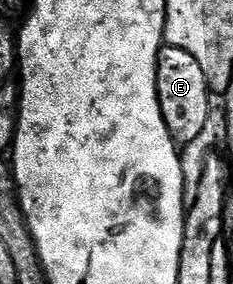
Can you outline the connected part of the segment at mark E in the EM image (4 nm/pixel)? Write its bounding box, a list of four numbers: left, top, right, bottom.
[156,44,213,146]

